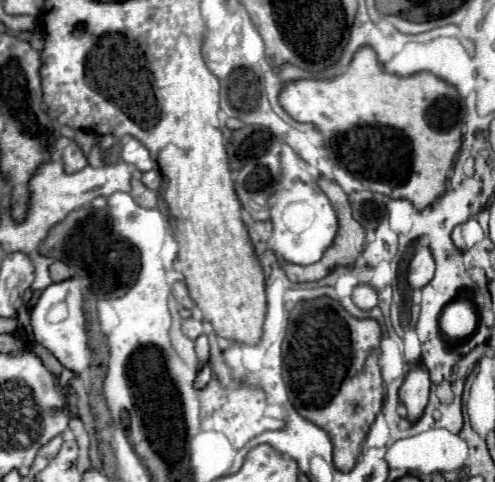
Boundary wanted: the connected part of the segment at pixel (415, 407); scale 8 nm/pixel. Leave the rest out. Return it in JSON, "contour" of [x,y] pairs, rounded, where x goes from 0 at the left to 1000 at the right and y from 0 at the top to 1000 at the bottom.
{"contour":[[[853,753],[832,757],[808,803],[808,832],[824,849],[824,873],[840,873],[853,861],[865,836],[865,807],[869,807],[865,766]]]}

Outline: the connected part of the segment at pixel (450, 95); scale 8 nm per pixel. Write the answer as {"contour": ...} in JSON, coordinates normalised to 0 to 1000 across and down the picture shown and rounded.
{"contour":[[[735,93],[735,98],[727,98],[727,102],[715,110],[715,118],[711,118],[711,127],[707,127],[707,135],[703,135],[703,147],[695,147],[691,156],[679,156],[679,160],[671,160],[671,164],[598,164],[598,168],[586,168],[586,172],[570,176],[566,197],[562,197],[562,210],[566,210],[570,226],[574,226],[586,243],[594,243],[598,251],[634,259],[634,263],[646,272],[646,280],[655,284],[659,305],[675,317],[679,330],[687,330],[683,342],[695,346],[699,355],[707,355],[711,363],[723,363],[723,367],[715,367],[715,371],[723,371],[739,392],[760,396],[760,400],[772,400],[772,405],[784,405],[784,409],[792,409],[792,413],[824,413],[840,434],[857,434],[857,429],[873,425],[877,413],[897,400],[897,380],[901,380],[905,355],[909,355],[913,334],[917,334],[917,322],[921,322],[921,313],[929,309],[929,297],[933,297],[933,239],[937,239],[937,222],[933,222],[933,205],[929,205],[925,189],[921,189],[913,176],[905,176],[901,168],[885,164],[881,156],[873,156],[873,151],[865,151],[865,147],[836,151],[836,156],[828,156],[828,160],[792,156],[792,151],[776,147],[772,131],[768,131],[764,118],[760,118],[760,106],[756,106],[752,98],[743,98],[743,93]]]}

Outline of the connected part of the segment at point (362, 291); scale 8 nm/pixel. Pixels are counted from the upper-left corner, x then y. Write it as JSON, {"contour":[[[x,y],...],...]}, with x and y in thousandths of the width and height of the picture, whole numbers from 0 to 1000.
{"contour":[[[723,591],[711,608],[711,620],[727,641],[752,641],[764,633],[764,604],[747,591]]]}

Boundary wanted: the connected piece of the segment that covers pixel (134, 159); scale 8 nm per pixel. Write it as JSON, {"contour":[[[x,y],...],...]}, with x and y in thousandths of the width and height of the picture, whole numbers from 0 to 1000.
{"contour":[[[263,288],[259,297],[251,297],[242,326],[246,326],[251,338],[275,342],[283,355],[303,355],[303,351],[315,346],[307,326],[303,326],[303,317],[299,317],[299,309],[275,288]]]}

